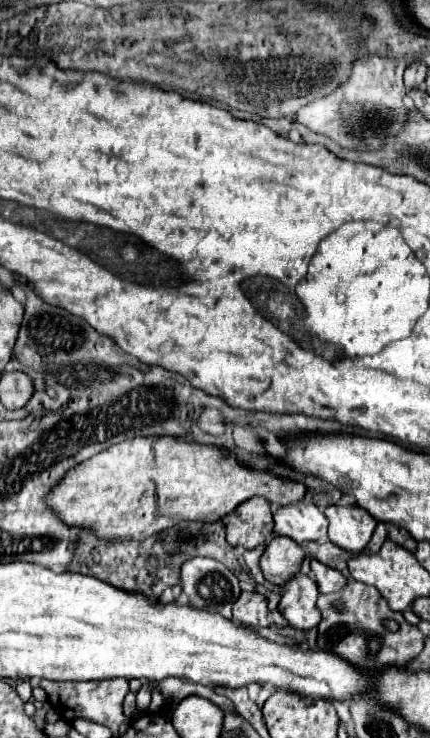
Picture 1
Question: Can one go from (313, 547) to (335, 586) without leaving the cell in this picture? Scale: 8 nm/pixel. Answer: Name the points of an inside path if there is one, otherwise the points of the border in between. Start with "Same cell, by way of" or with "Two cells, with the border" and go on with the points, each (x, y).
Two cells, with the border (309, 557), (315, 557), (319, 562), (335, 568), (335, 570), (340, 570), (345, 574)

